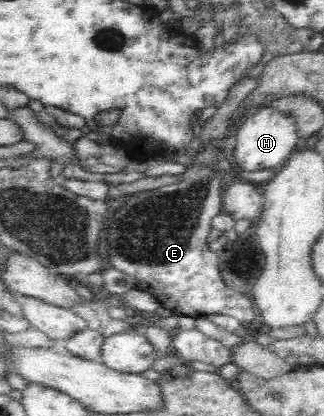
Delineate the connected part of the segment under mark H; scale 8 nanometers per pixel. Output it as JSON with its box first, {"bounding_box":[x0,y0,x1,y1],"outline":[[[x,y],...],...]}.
{"bounding_box":[232,106,301,172],"outline":[[[266,106],[257,110],[256,114],[253,114],[238,128],[232,155],[234,155],[236,165],[242,170],[248,172],[277,170],[290,156],[294,146],[301,142],[294,127],[294,117]]]}

